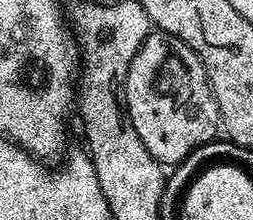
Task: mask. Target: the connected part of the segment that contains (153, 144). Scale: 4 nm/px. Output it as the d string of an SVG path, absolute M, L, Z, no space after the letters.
M150 31L139 46L125 79L125 110L135 134L163 166L185 160L219 132L221 115L203 62L179 38Z

